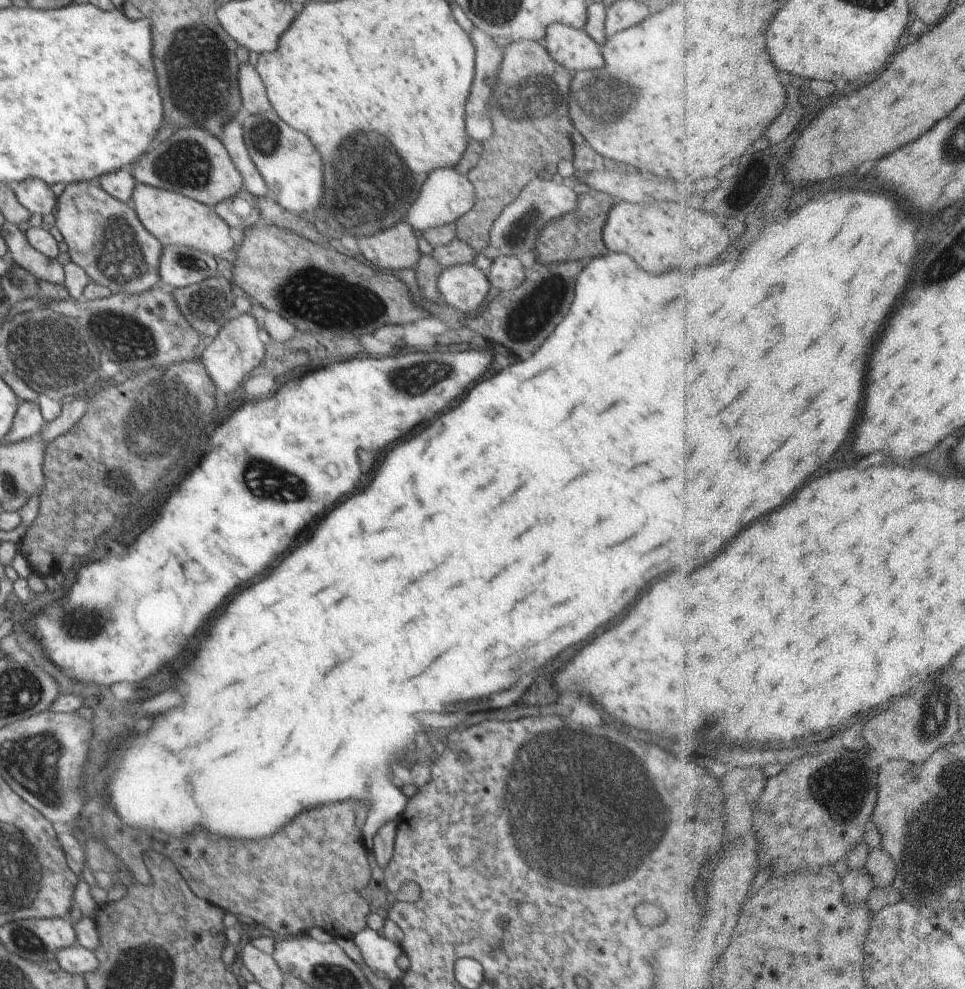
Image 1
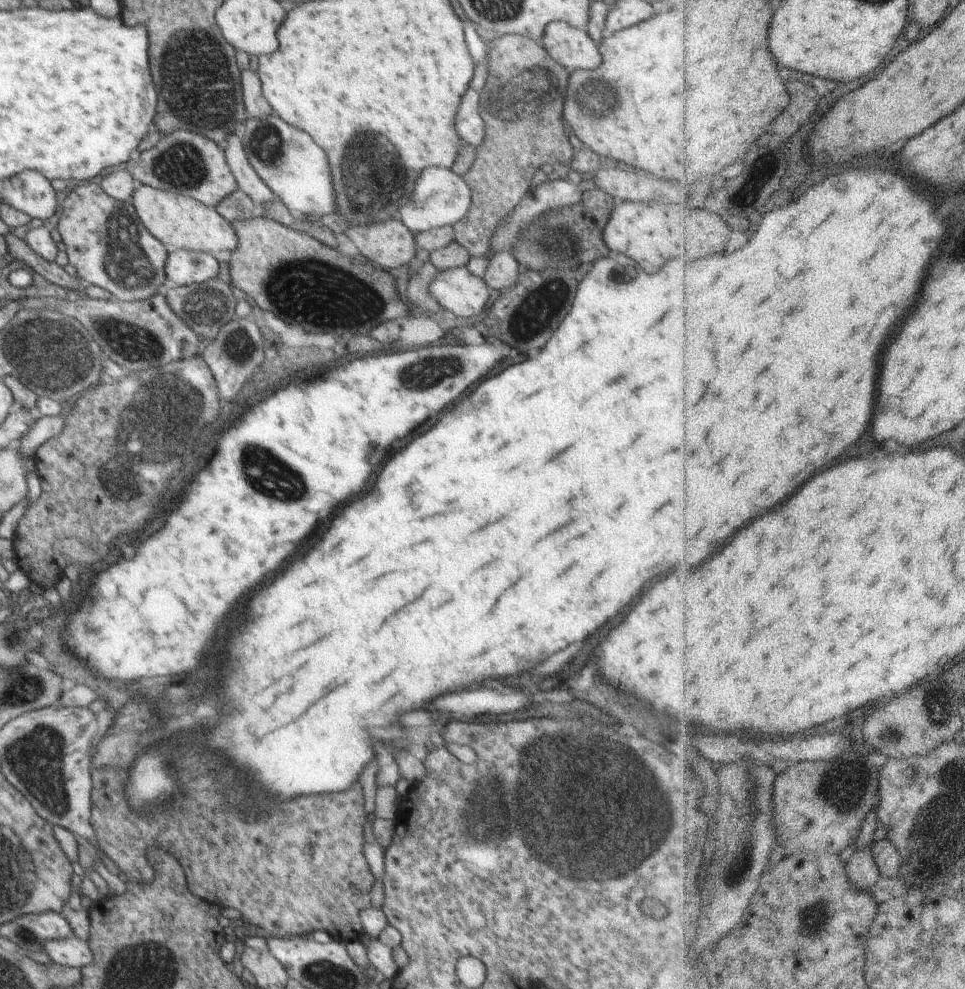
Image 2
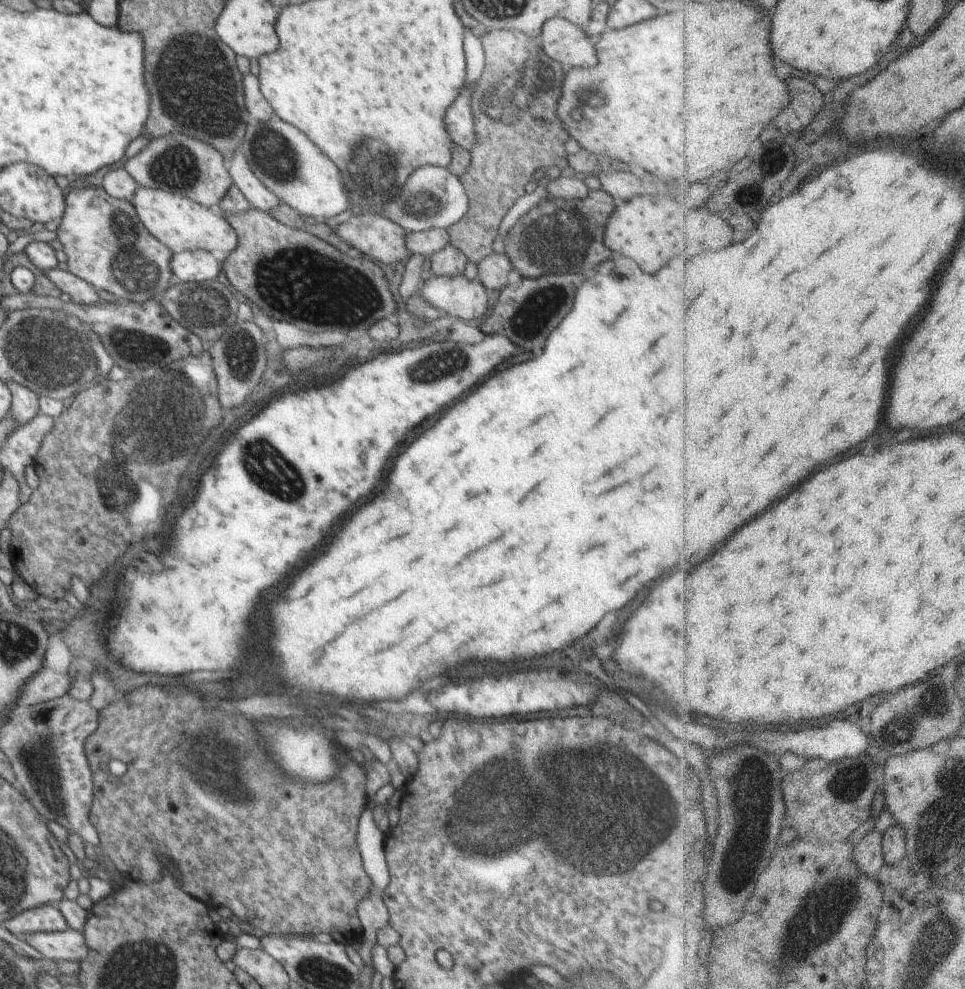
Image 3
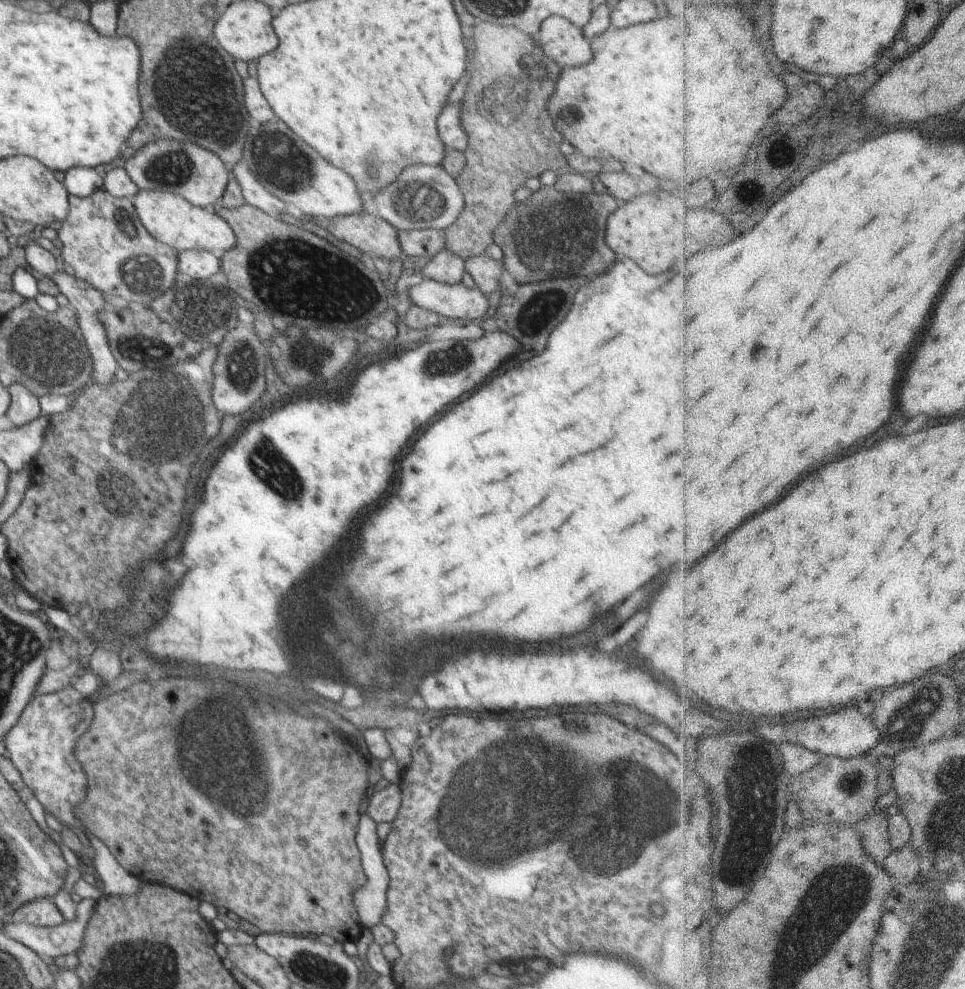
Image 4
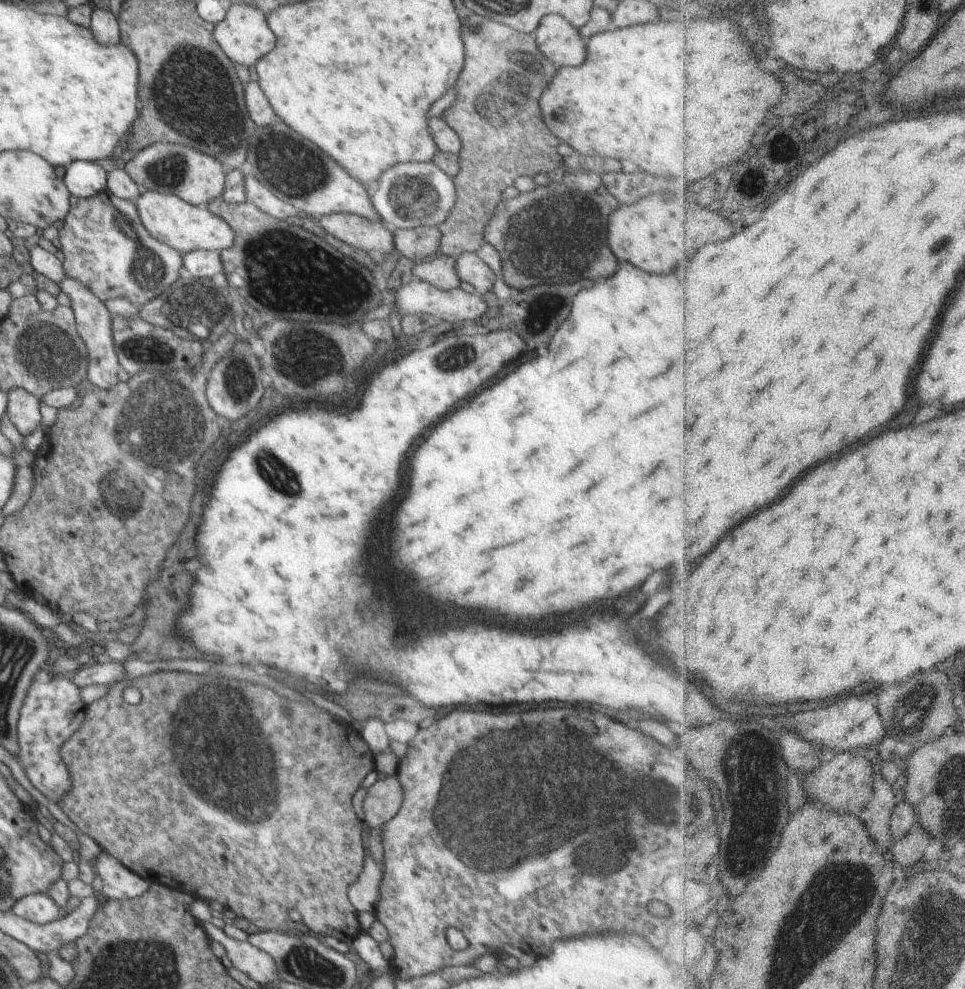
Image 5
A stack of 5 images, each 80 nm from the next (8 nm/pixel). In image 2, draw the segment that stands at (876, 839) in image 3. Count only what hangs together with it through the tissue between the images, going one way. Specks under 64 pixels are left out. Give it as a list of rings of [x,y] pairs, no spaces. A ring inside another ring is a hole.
[[[873,842],[870,847],[856,852],[847,866],[852,884],[856,886],[855,889],[864,893],[870,893],[870,890],[878,884],[881,876],[873,855],[873,848],[876,844],[876,842]]]

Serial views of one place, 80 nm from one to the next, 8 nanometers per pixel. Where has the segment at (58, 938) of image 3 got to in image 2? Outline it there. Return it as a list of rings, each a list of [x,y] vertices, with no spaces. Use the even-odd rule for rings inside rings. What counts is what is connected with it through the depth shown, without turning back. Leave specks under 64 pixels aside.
[[[74,935],[59,941],[47,941],[43,950],[54,963],[62,966],[81,969],[93,962],[88,943]]]

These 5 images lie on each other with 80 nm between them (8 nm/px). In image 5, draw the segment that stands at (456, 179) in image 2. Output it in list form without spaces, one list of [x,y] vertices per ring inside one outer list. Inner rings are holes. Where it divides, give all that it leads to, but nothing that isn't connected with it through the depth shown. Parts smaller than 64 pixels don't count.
[[[412,161],[394,165],[382,172],[370,199],[380,218],[397,229],[413,229],[420,225],[438,227],[449,217],[456,202],[456,189],[452,179],[433,162]]]

